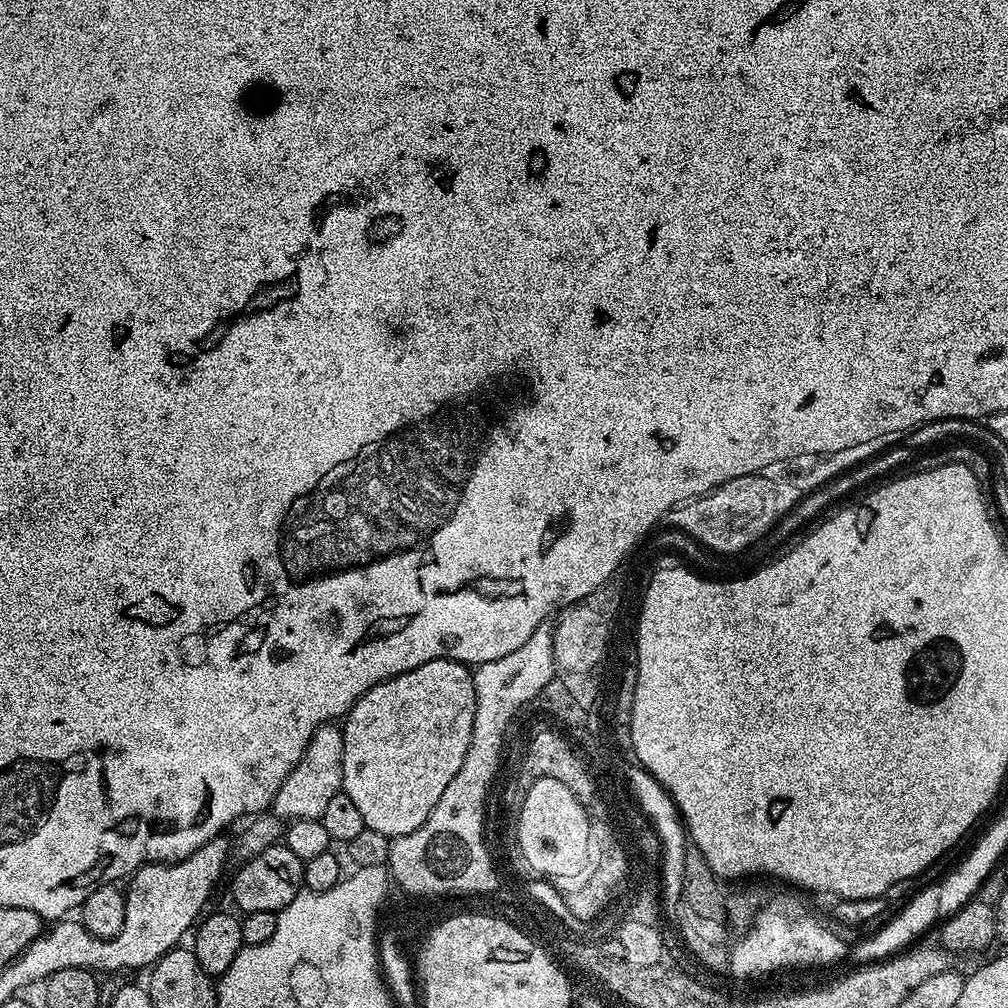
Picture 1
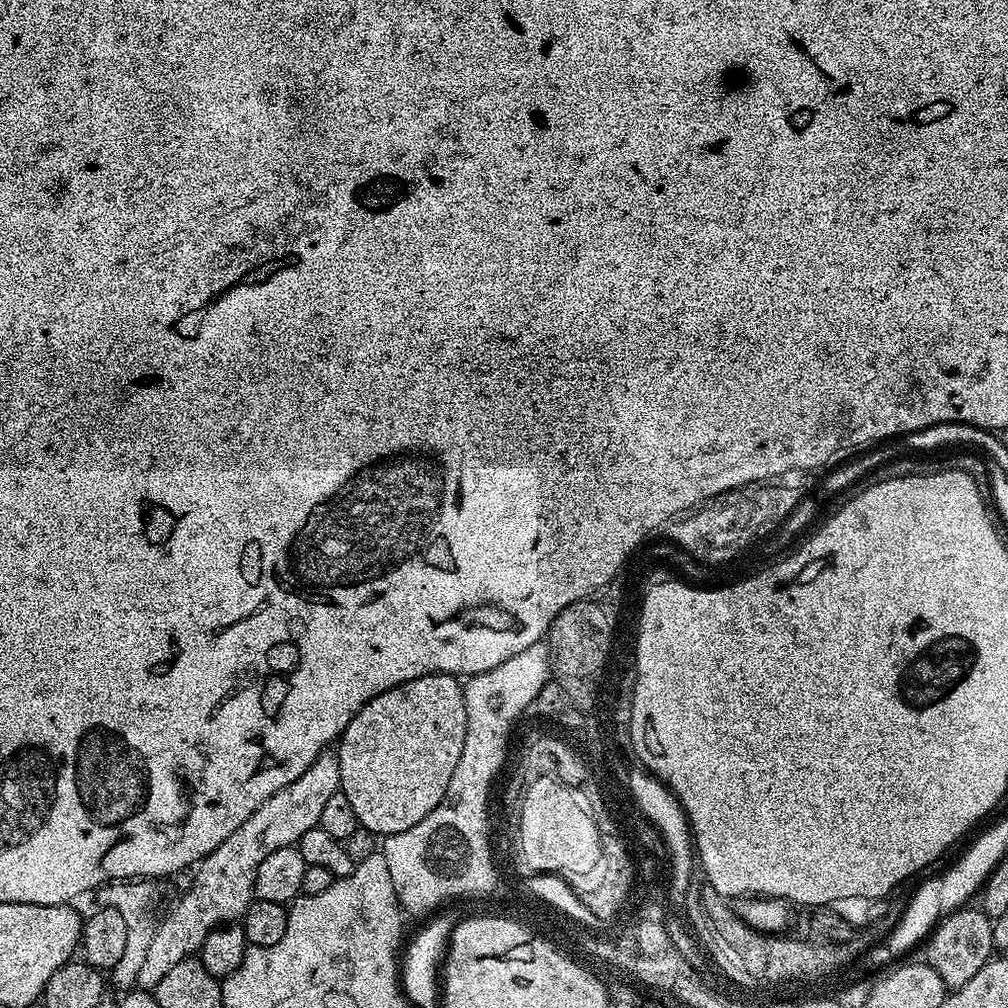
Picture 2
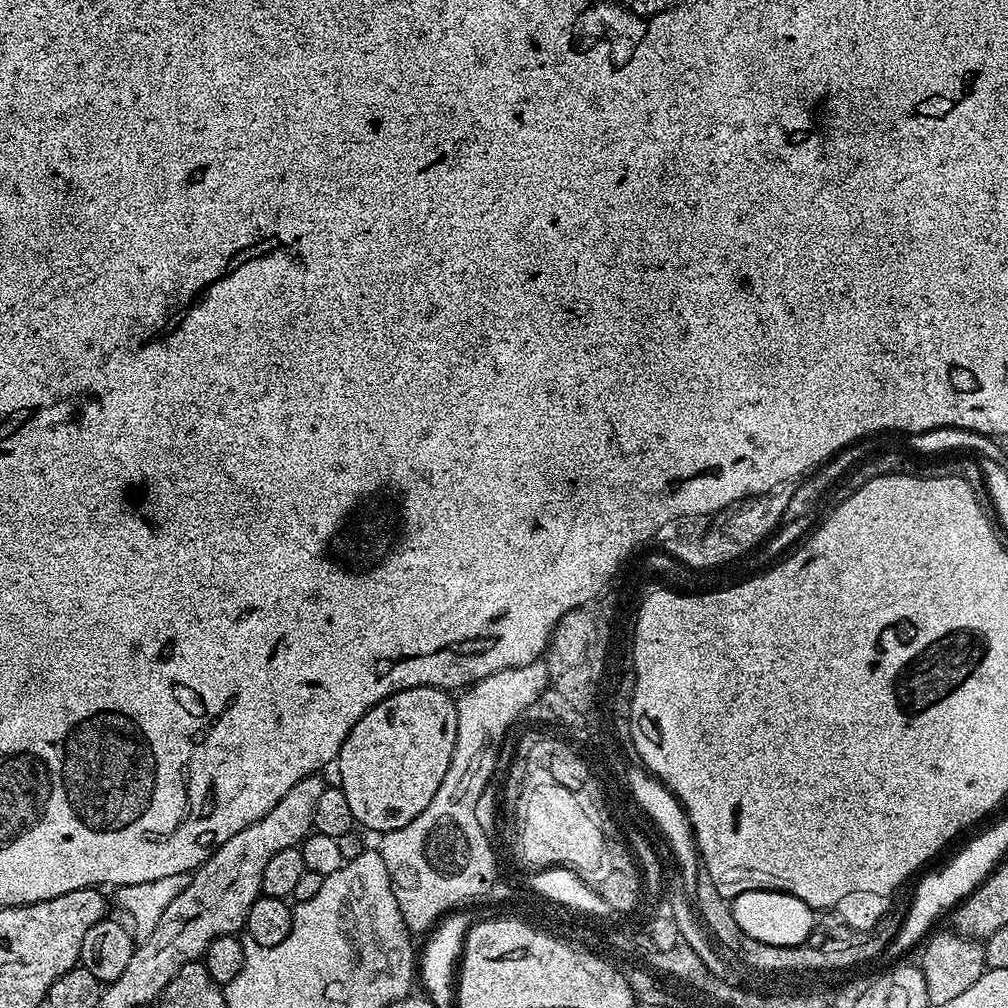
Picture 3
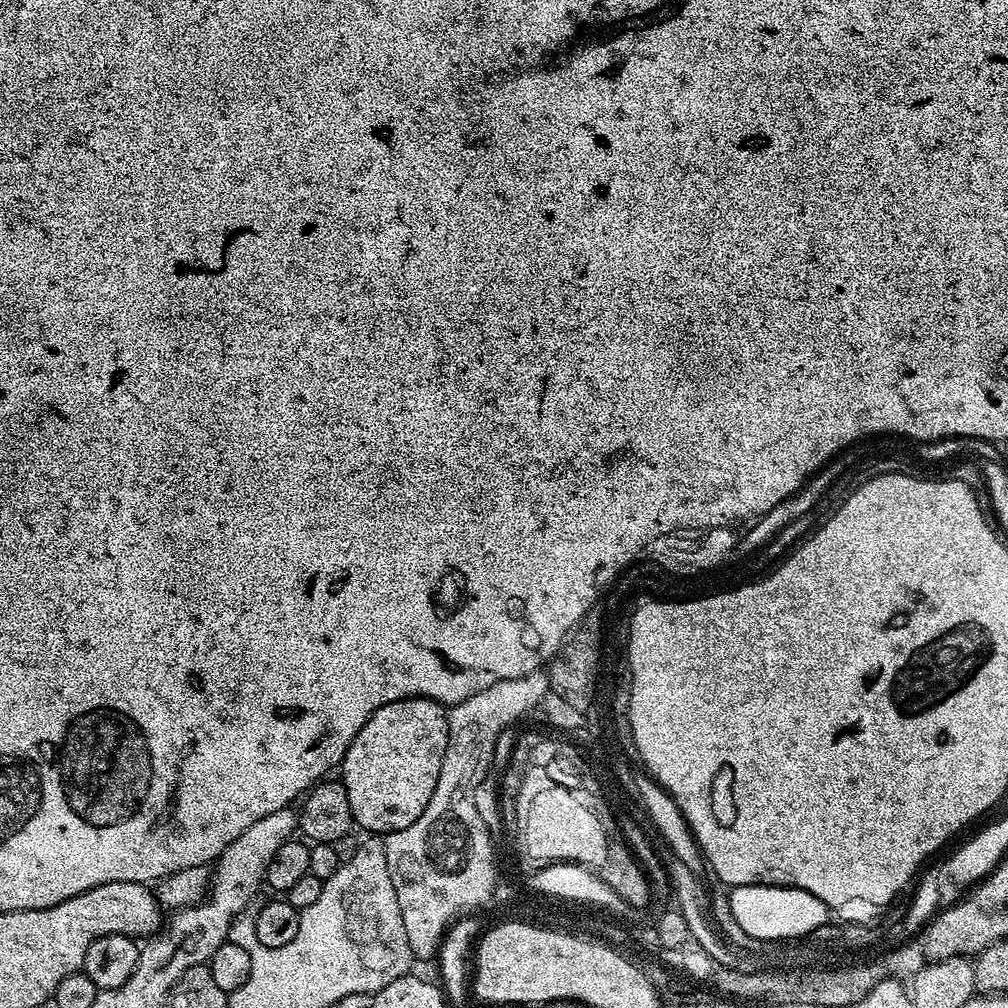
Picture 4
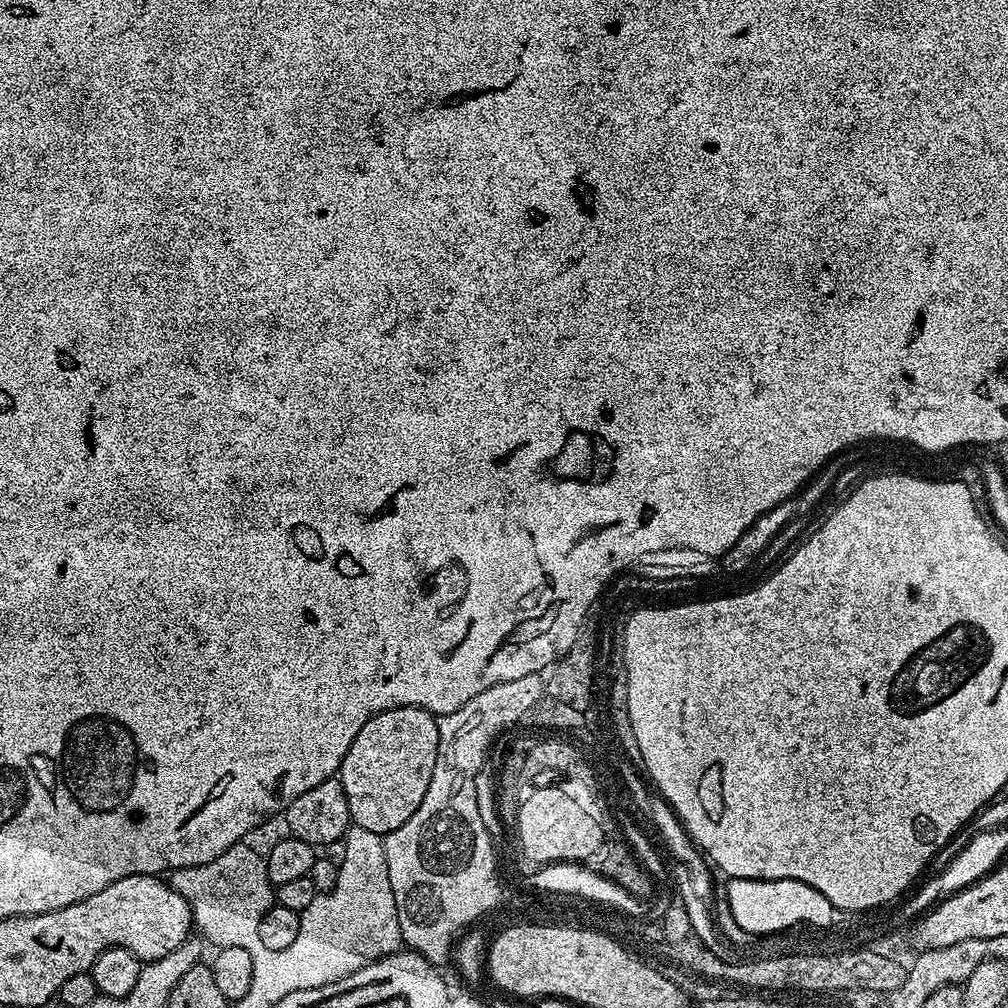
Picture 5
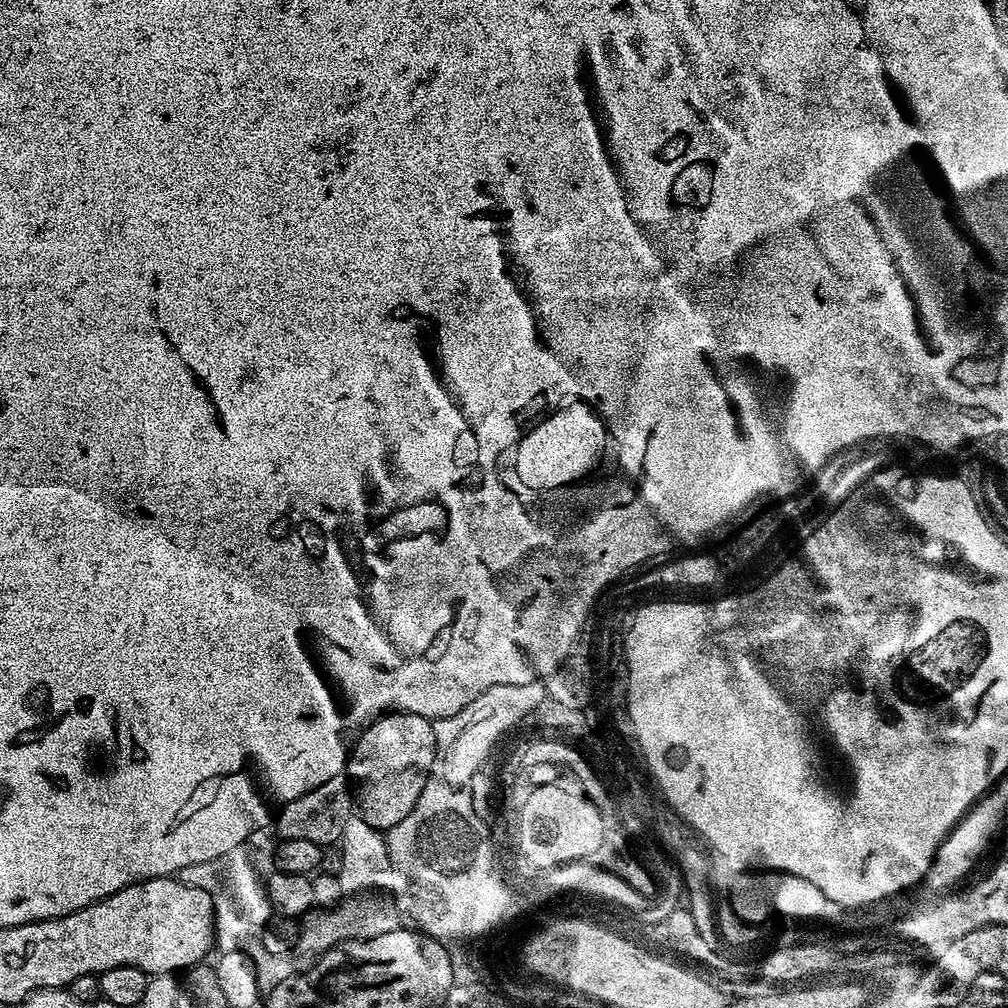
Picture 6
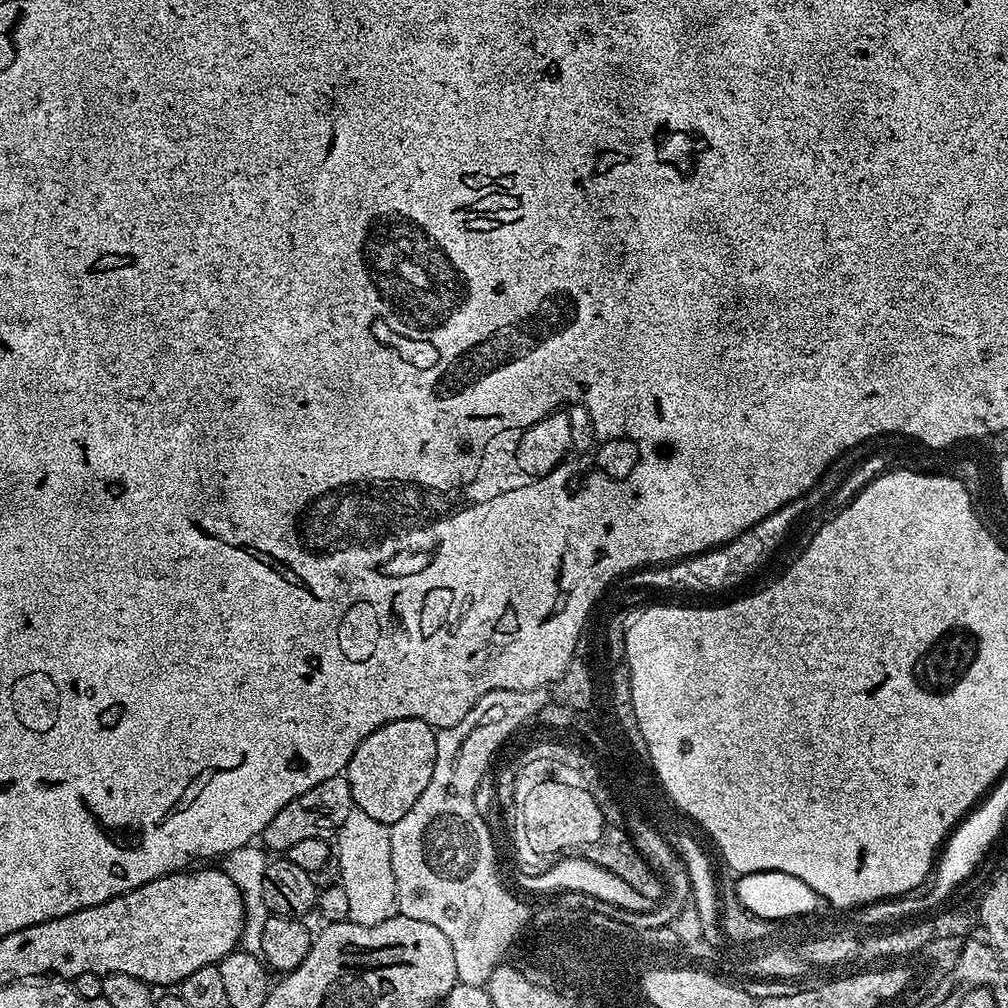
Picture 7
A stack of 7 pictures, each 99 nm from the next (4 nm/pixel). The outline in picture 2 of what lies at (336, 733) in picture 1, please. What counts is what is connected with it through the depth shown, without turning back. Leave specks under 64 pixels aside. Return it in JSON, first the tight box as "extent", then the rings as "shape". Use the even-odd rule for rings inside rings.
{"extent":[136,750,340,990],"shape":[[[325,750],[320,753],[305,772],[298,774],[290,786],[282,786],[278,794],[266,798],[226,842],[204,857],[195,865],[196,877],[192,885],[184,892],[184,897],[168,912],[164,921],[155,925],[154,931],[147,941],[142,970],[138,970],[136,984],[144,990],[155,990],[158,982],[166,978],[166,974],[178,962],[195,957],[199,953],[202,942],[206,942],[206,934],[219,924],[230,924],[239,921],[246,909],[252,905],[256,891],[254,878],[258,874],[258,866],[274,850],[282,850],[299,845],[302,834],[317,827],[322,818],[322,810],[326,802],[335,792],[340,791],[340,767],[335,751]]]}

